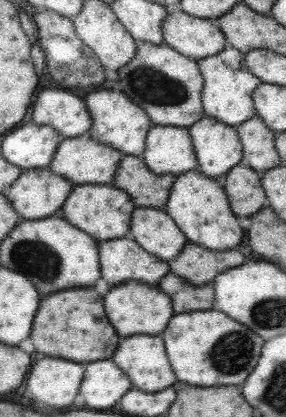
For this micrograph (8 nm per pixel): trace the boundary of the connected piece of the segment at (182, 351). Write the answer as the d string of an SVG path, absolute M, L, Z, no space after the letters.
M218 310L173 314L160 337L175 379L196 387L242 383L254 369L262 347L262 339L256 333Z

